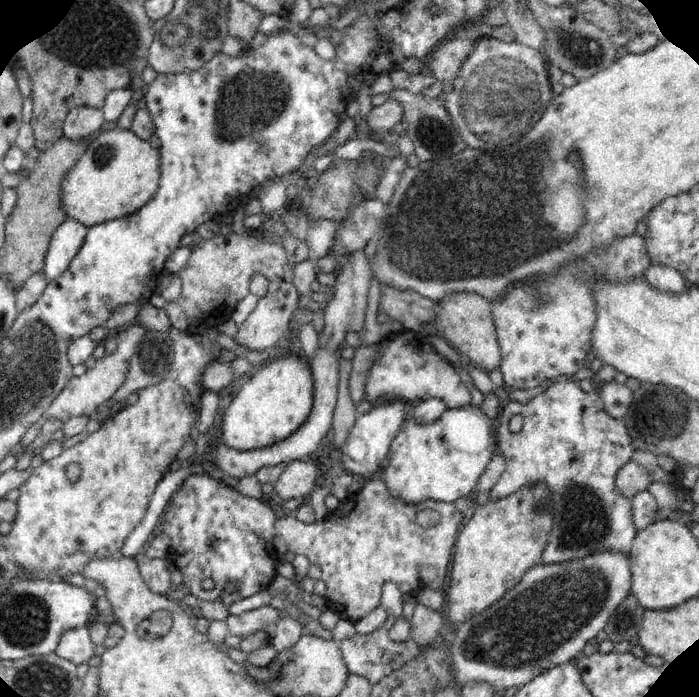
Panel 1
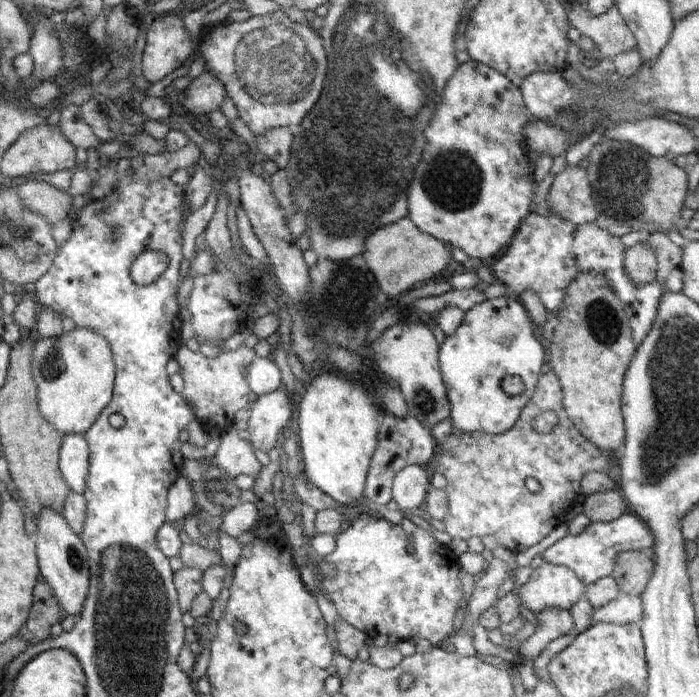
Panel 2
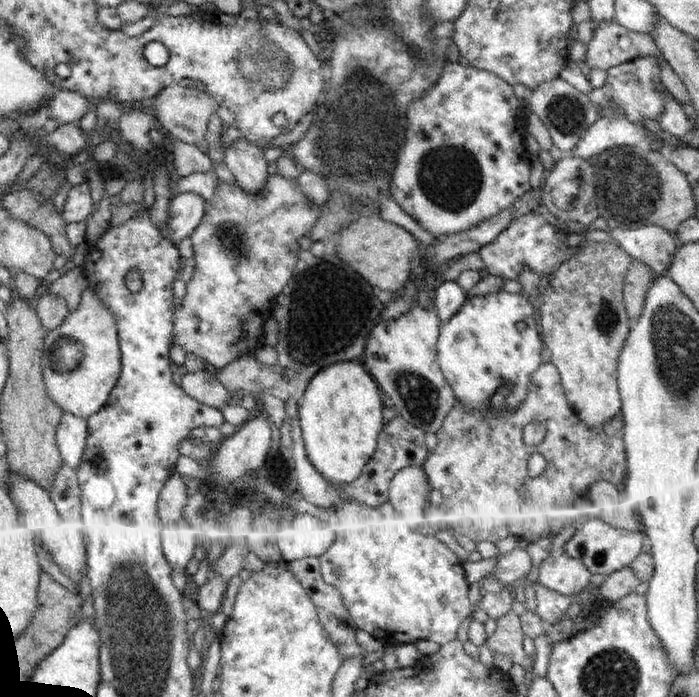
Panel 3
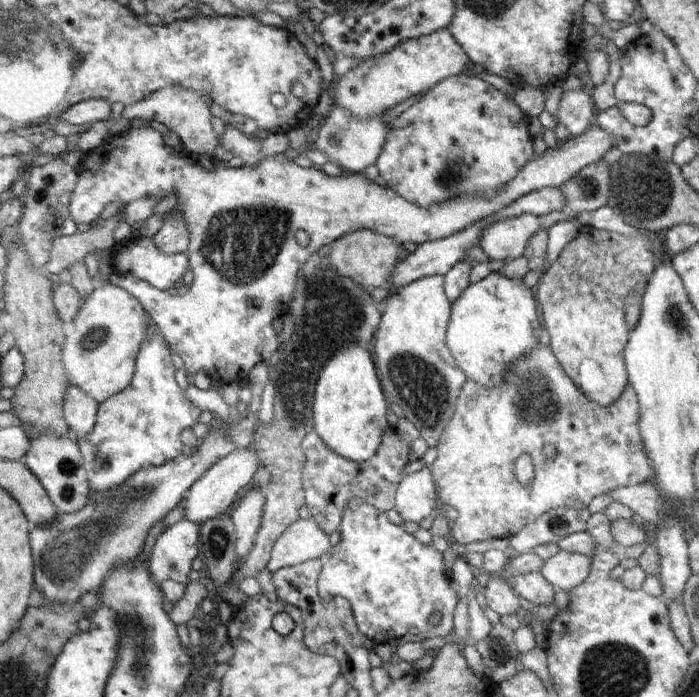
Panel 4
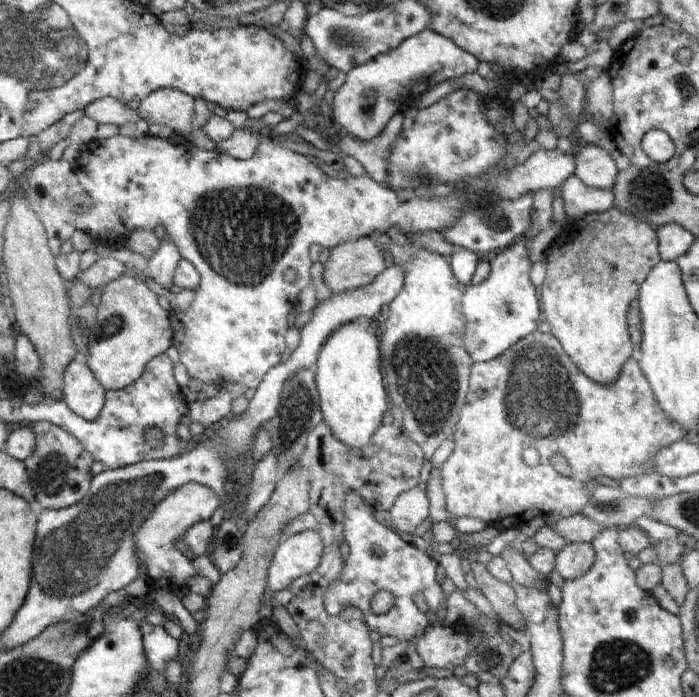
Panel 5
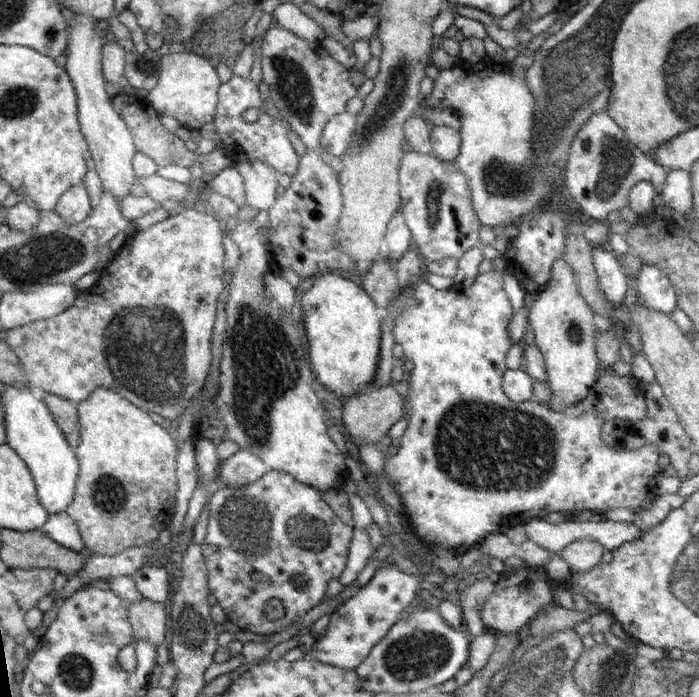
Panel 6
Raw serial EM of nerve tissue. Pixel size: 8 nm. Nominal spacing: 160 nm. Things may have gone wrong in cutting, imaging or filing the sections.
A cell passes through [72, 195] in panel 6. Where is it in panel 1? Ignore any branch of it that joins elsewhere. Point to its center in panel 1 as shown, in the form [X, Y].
[181, 691]

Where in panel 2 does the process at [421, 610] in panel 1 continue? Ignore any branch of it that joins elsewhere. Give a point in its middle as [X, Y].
[603, 508]

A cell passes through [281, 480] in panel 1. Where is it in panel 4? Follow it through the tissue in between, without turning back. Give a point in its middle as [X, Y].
[417, 496]

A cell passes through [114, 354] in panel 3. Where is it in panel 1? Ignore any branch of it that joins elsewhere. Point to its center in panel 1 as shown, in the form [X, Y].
[120, 174]

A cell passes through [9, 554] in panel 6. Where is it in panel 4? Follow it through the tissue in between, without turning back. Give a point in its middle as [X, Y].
[650, 194]

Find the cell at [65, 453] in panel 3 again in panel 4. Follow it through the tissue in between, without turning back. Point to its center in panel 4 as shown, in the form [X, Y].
[81, 410]

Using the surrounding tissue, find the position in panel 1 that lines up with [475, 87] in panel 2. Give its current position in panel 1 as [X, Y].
[622, 248]

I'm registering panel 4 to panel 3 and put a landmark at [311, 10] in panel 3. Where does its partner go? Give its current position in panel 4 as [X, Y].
[316, 9]

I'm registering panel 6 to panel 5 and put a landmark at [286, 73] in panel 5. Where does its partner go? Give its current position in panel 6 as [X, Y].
[471, 604]

